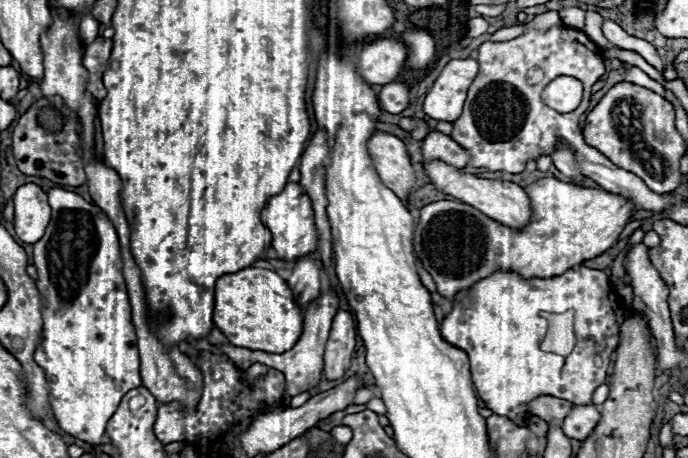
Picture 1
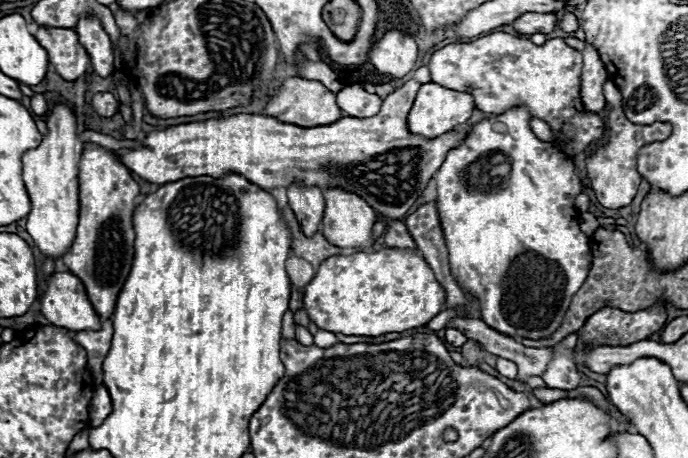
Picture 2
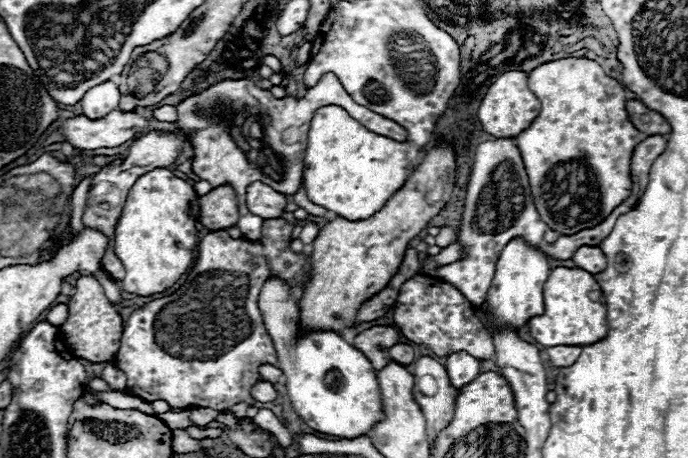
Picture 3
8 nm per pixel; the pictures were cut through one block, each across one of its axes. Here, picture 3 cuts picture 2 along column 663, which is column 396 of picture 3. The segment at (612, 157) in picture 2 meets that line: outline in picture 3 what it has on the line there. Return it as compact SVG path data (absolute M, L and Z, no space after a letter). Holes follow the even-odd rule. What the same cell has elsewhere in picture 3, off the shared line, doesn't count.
M332 72L324 74L316 86L308 88L304 98L294 98L294 96L274 98L270 90L258 88L248 78L240 80L226 78L208 86L202 92L188 96L186 100L174 106L178 112L174 126L176 130L190 136L190 144L194 150L192 172L202 180L210 182L212 186L230 182L236 188L238 206L240 206L236 226L242 230L244 238L260 240L260 230L264 222L260 216L254 216L246 208L248 184L260 180L288 196L298 192L304 172L304 152L308 142L306 138L308 138L310 120L314 112L322 106L340 106L370 132L394 138L398 142L408 140L408 132L400 124L356 104L342 88L336 74Z

